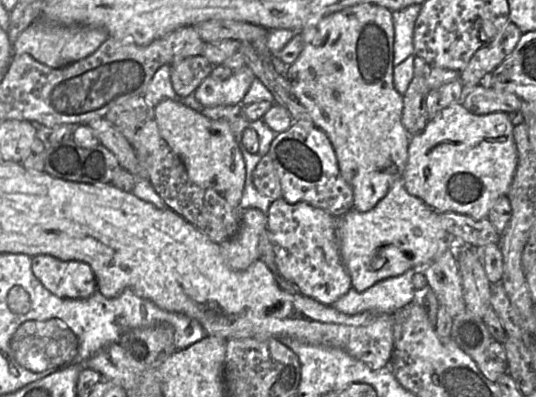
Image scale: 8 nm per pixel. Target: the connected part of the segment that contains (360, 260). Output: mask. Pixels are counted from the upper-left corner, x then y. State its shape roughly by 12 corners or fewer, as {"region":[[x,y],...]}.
{"region":[[402,178],[338,217],[352,288],[417,272],[463,240]]}

